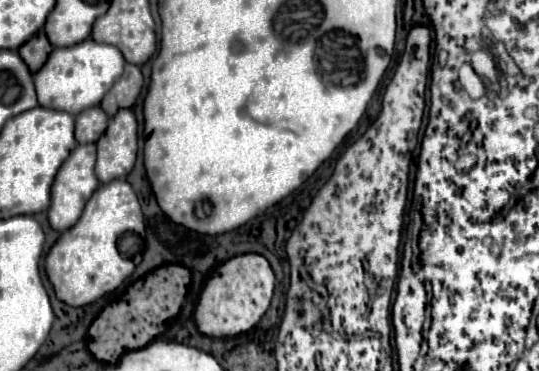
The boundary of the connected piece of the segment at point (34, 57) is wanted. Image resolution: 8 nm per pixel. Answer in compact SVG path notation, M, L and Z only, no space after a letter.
M39 31L35 37L31 37L27 43L23 43L19 47L19 55L23 57L23 61L27 61L27 67L31 69L31 73L35 73L47 61L51 49L53 49L53 45L47 41L45 33Z

